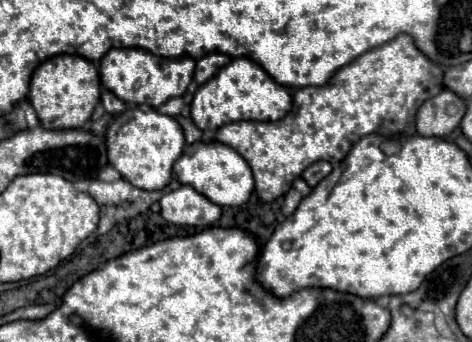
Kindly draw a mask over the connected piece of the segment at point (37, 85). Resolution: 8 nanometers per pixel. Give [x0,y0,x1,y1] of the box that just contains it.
[28,54,100,130]

